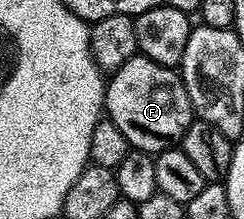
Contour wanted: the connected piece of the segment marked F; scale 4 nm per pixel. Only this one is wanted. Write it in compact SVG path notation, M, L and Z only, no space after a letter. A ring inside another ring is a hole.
M140 54L123 62L123 66L108 77L104 111L108 119L123 130L123 138L127 138L130 149L150 154L174 147L195 119L193 103L180 71L159 66L159 62Z

